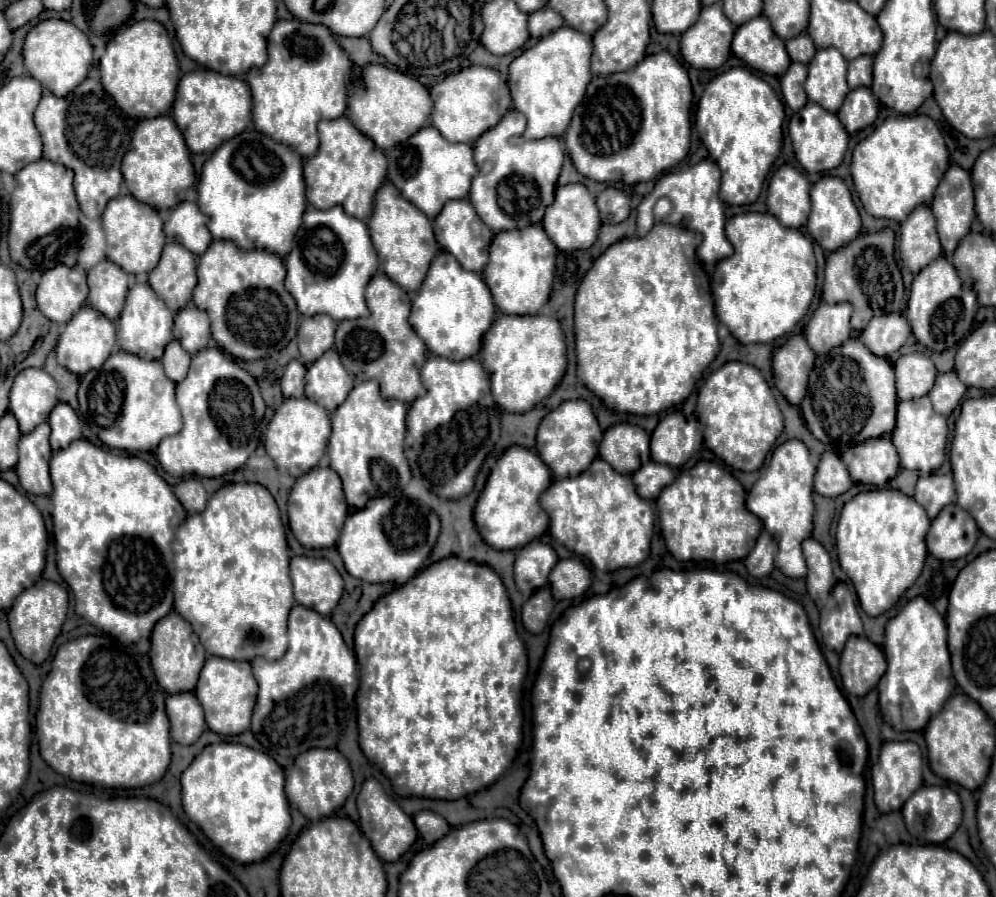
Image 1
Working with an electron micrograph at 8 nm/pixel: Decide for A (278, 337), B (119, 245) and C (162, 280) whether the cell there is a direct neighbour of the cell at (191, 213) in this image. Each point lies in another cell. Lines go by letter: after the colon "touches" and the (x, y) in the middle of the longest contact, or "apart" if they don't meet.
A: touches (206, 249)
B: touches (163, 231)
C: touches (183, 246)

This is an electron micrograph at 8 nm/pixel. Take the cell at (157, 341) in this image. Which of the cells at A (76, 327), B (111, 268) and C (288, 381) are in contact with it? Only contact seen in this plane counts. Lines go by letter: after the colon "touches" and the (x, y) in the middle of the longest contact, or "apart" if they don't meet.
A: touches (115, 334)
B: touches (124, 302)
C: apart

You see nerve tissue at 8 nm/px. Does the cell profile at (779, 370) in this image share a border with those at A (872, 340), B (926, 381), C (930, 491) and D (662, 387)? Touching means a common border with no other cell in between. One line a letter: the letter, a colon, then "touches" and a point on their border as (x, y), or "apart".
A: apart
B: apart
C: apart
D: apart

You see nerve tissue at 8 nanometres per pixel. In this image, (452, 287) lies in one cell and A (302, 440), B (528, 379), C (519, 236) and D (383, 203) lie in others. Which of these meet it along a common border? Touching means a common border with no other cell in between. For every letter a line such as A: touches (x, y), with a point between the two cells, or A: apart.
A: apart
B: touches (486, 332)
C: touches (490, 292)
D: touches (426, 274)

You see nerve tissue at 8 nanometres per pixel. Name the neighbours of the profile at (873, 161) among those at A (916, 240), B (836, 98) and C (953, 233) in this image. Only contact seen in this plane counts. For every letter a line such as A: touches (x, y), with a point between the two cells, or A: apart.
A: touches (913, 210)
B: apart
C: touches (938, 184)

